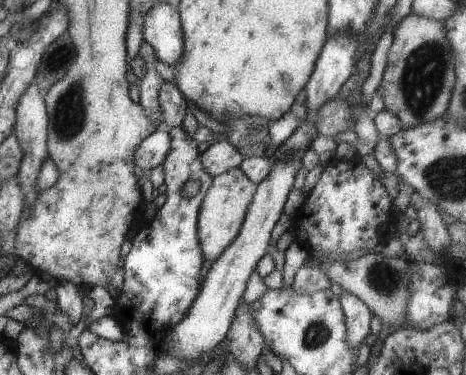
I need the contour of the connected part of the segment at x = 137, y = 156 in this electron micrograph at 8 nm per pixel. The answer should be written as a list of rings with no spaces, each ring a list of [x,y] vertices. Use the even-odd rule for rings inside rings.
[[[166,129],[154,130],[138,143],[132,160],[141,170],[150,170],[161,164],[169,149],[170,137]]]

